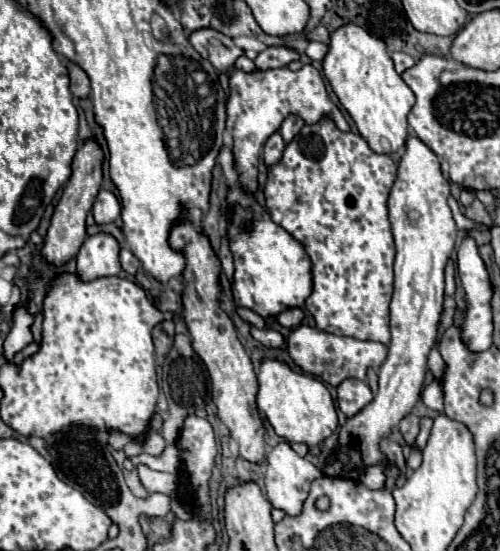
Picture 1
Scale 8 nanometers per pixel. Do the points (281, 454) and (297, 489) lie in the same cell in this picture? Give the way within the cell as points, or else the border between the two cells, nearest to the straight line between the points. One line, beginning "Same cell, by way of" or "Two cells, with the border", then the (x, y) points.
Same cell, by way of (292, 491)

